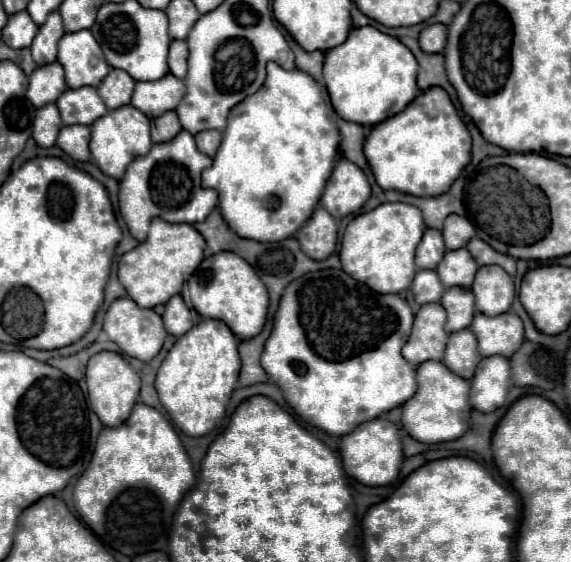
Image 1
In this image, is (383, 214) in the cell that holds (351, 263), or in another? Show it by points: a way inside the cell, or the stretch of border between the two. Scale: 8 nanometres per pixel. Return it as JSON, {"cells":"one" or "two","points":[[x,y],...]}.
{"cells":"one","points":[[346,262],[363,240],[378,234]]}

